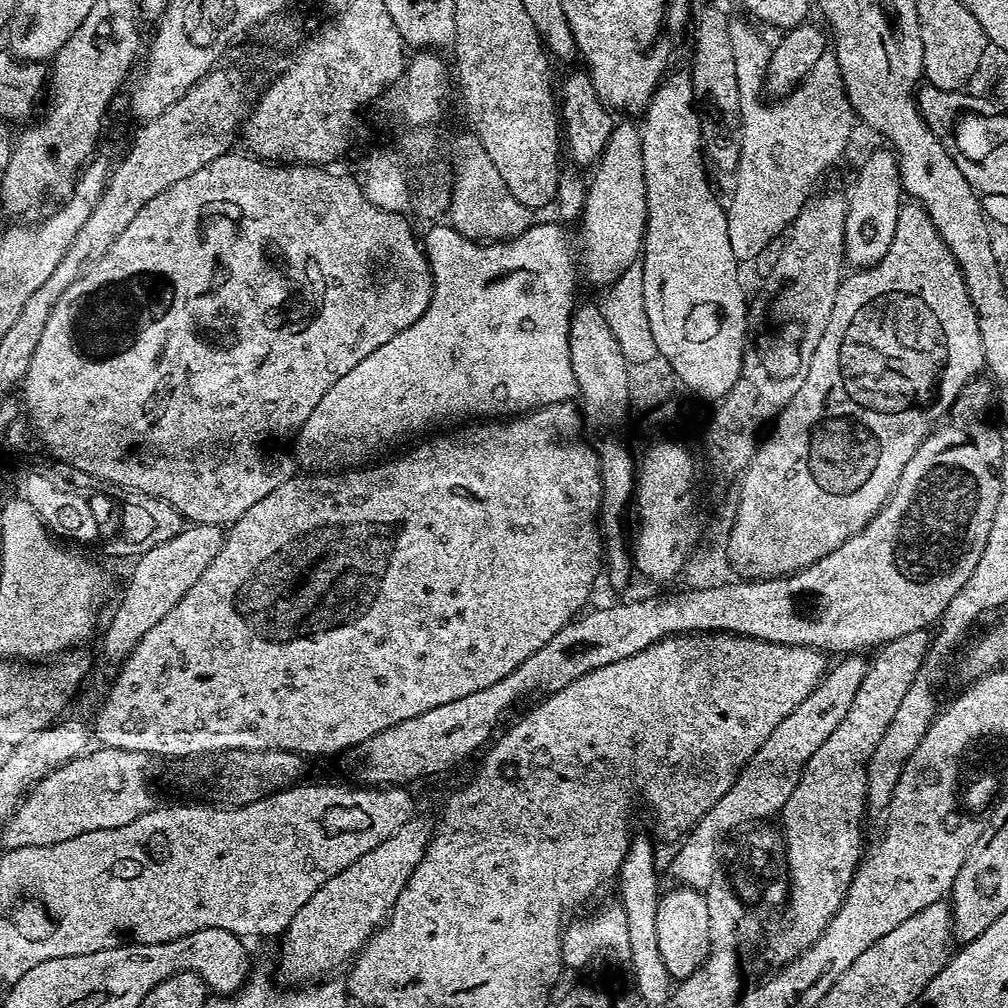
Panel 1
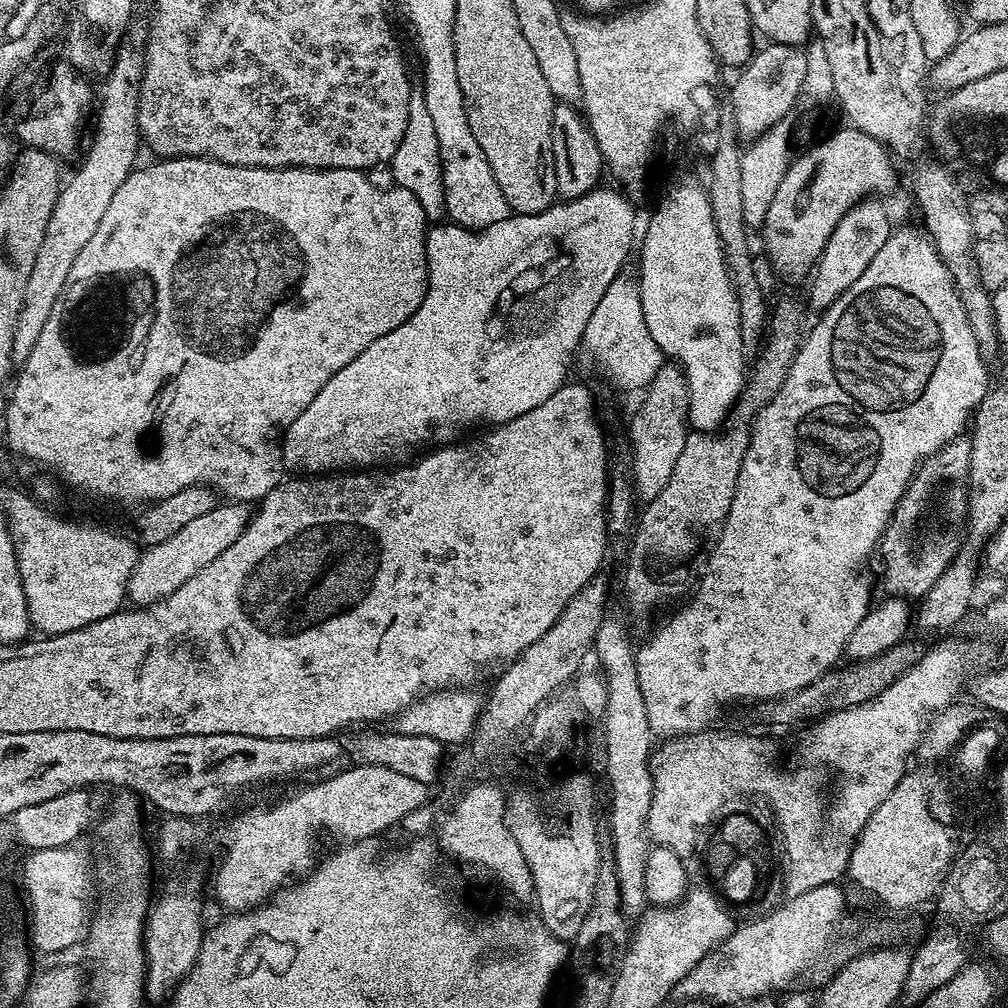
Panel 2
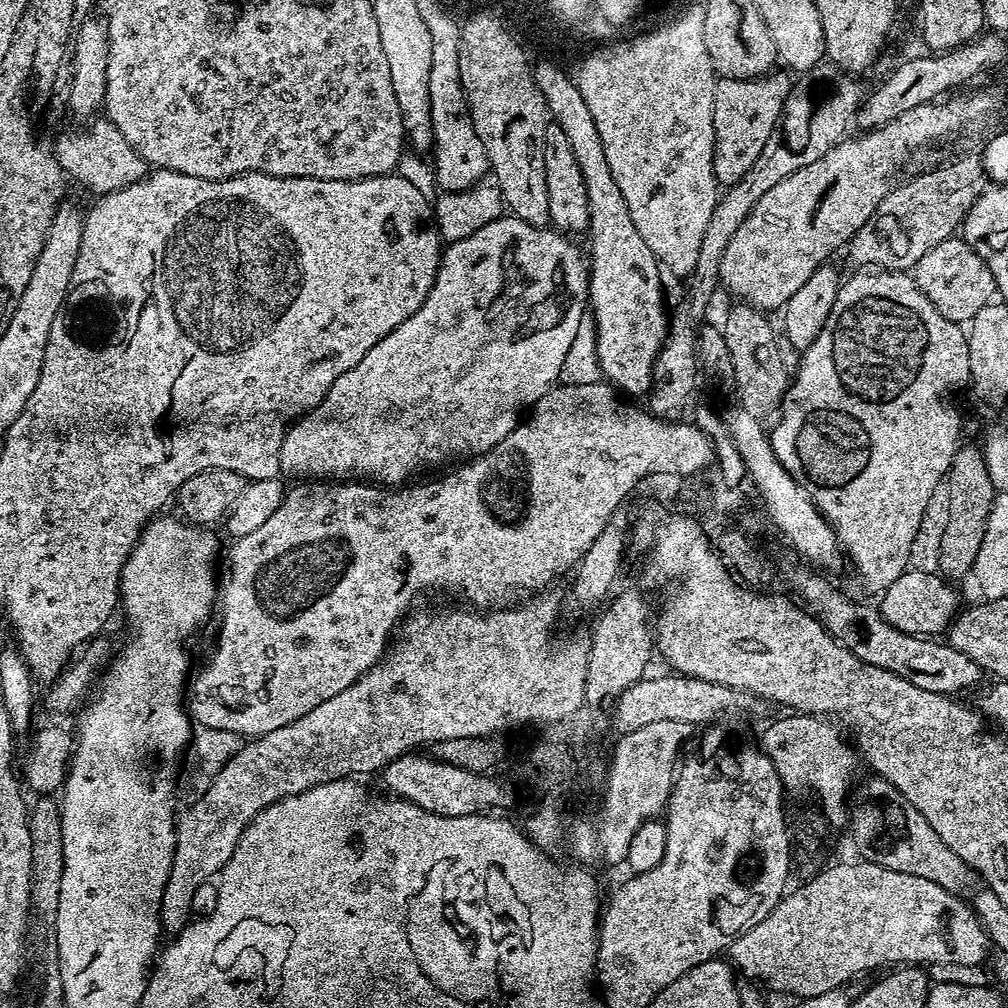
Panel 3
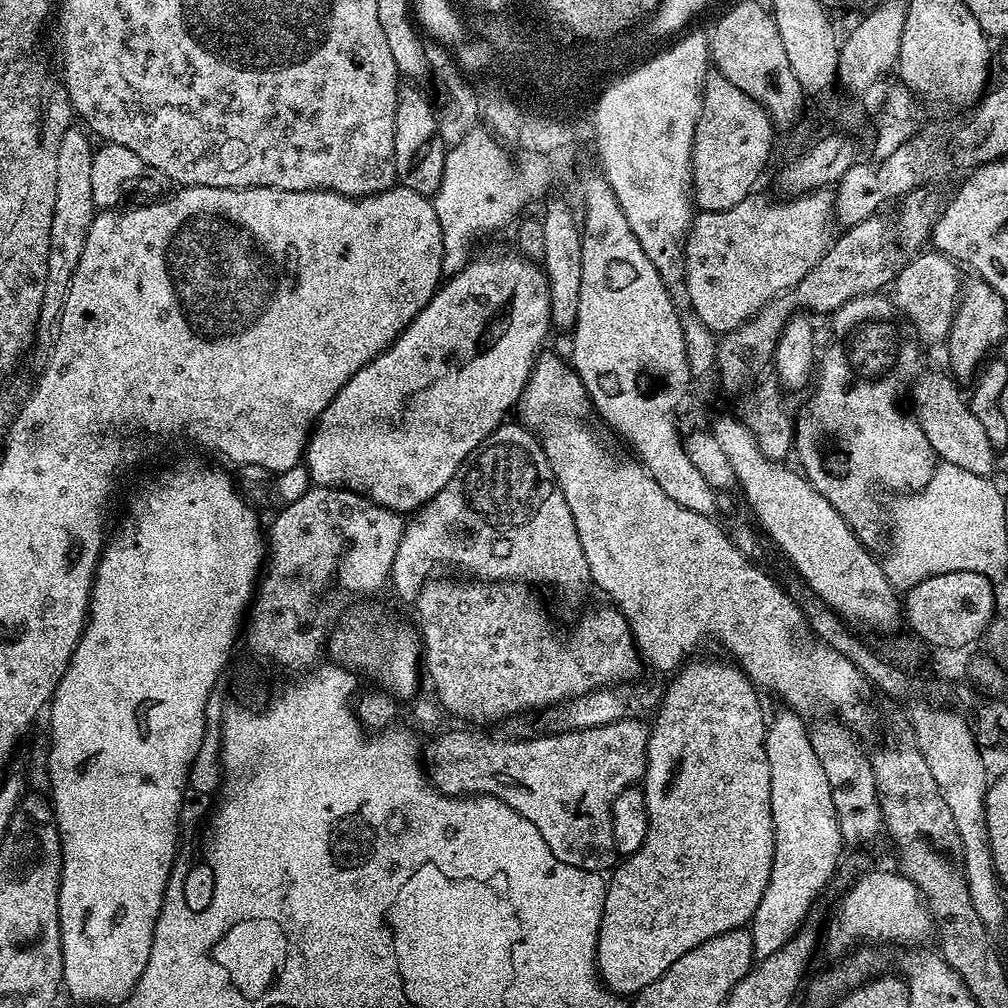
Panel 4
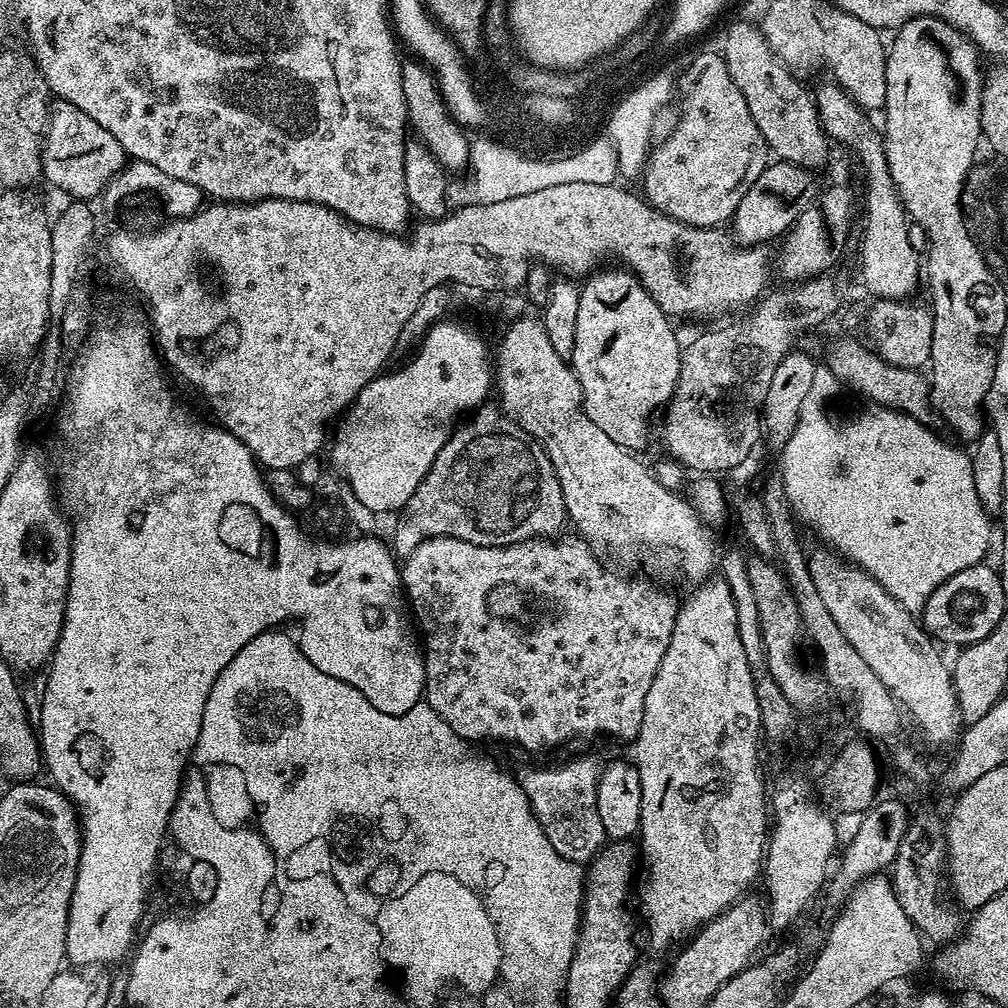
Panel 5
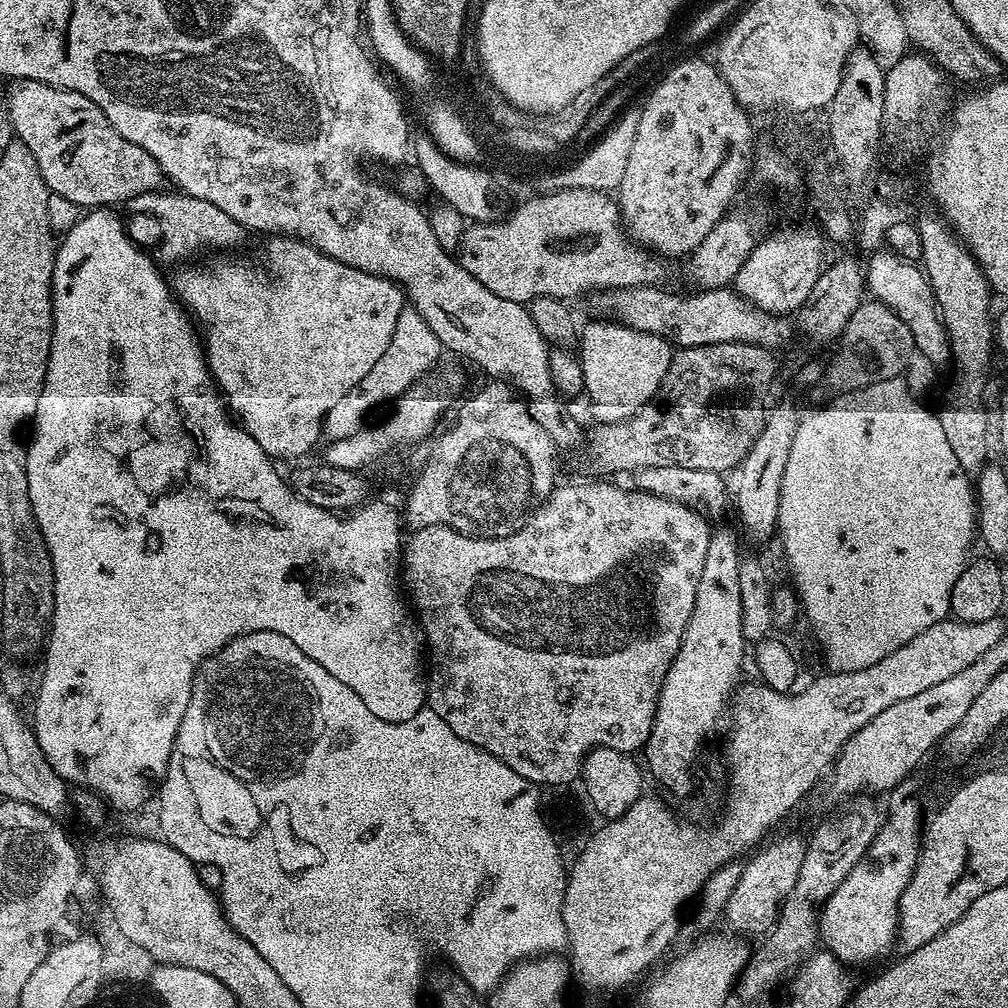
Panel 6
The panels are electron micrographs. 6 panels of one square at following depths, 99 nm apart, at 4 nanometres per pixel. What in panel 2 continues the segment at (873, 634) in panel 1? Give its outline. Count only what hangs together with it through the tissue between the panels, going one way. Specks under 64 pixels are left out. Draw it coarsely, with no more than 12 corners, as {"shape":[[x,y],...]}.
{"shape":[[969,441],[927,457],[878,556],[885,593],[924,597],[960,551]]}

